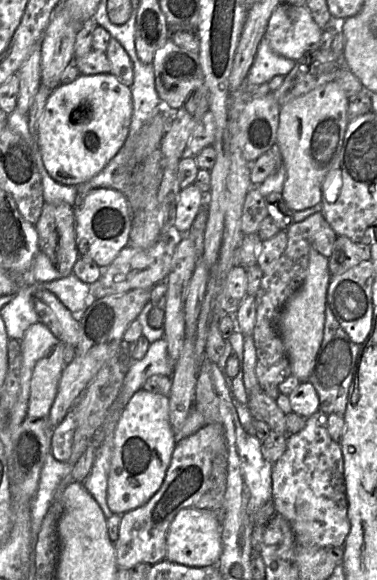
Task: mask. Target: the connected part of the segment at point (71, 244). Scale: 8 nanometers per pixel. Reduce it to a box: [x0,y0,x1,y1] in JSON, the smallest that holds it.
[37,203,79,277]

